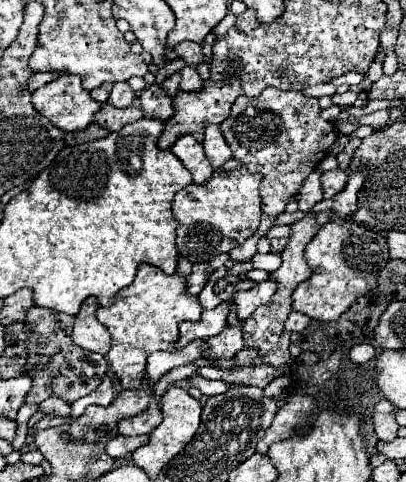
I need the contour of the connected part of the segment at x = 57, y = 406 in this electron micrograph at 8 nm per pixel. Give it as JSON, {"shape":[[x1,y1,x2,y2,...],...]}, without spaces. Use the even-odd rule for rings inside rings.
{"shape":[[49,397,39,405,39,411,47,413,47,415,71,415,71,407,65,399,61,397]]}

